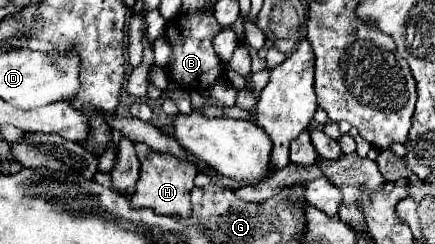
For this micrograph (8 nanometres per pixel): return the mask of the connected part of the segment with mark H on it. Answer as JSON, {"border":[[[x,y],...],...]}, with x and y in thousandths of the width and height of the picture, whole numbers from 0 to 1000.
{"border":[[[310,590],[315,639],[324,656],[324,721],[315,738],[315,787],[301,811],[306,852],[347,852],[361,877],[379,885],[439,885],[439,779],[444,779],[444,730],[453,713],[453,672],[439,656],[411,656],[389,623],[356,623],[338,607],[333,590]]]}

